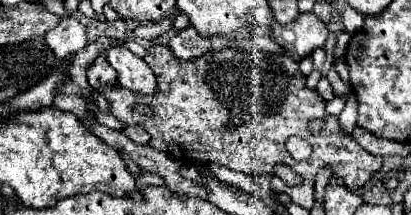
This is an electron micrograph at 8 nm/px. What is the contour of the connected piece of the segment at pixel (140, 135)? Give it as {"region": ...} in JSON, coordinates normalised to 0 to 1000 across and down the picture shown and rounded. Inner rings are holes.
{"region":[[[304,581],[294,619],[304,619],[319,656],[328,656],[338,674],[358,674],[358,656],[363,656],[363,628],[343,581]]]}

